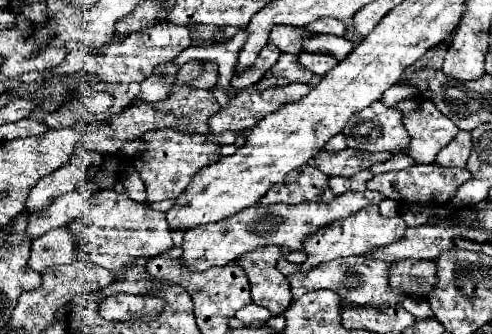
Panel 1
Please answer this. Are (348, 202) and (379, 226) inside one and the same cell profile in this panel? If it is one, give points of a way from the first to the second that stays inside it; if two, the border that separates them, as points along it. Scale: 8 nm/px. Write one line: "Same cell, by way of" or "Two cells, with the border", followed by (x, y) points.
Two cells, with the border (320, 230), (326, 230), (328, 226), (331, 226), (331, 223), (351, 218), (351, 215), (356, 215), (357, 211), (363, 210), (365, 207), (378, 206)

